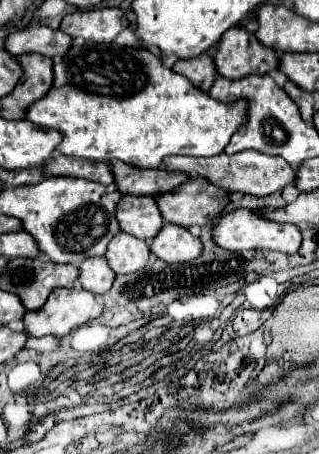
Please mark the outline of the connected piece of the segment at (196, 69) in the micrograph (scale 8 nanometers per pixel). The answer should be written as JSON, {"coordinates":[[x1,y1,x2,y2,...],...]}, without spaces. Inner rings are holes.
{"coordinates":[[205,53,195,57,195,59,179,59,179,61,175,61,175,65,171,69,175,73,187,77,201,91,209,91,211,83,217,77,213,59,209,55,205,55]]}

